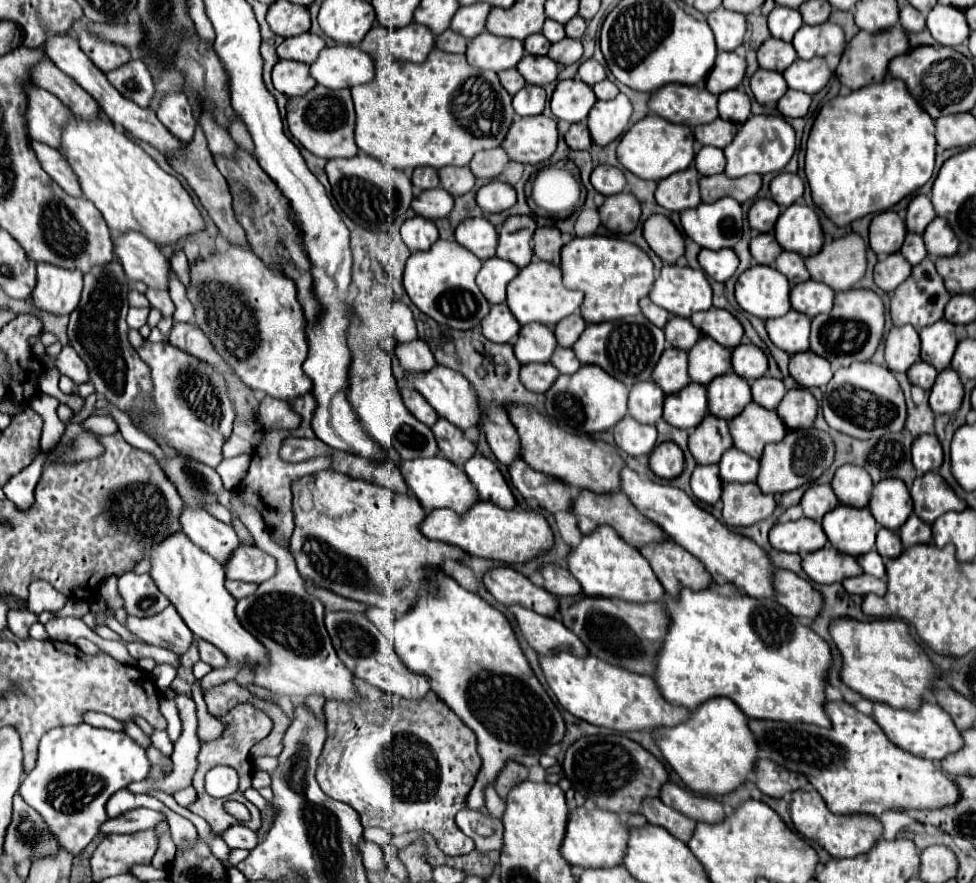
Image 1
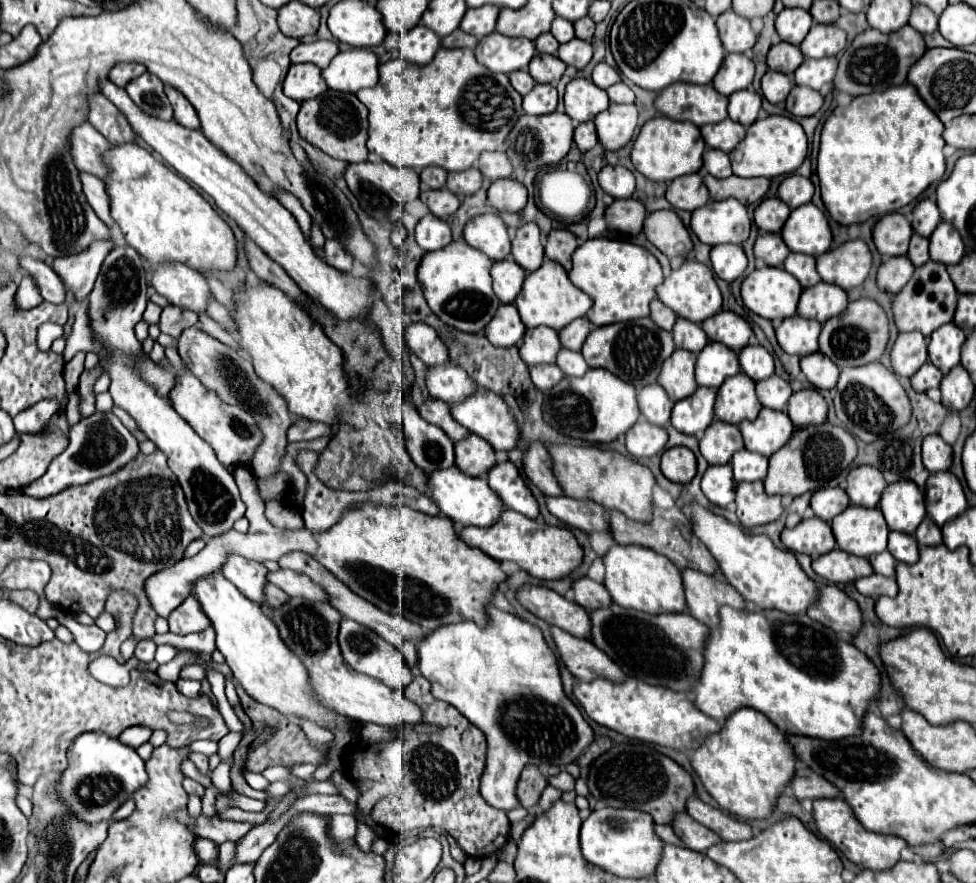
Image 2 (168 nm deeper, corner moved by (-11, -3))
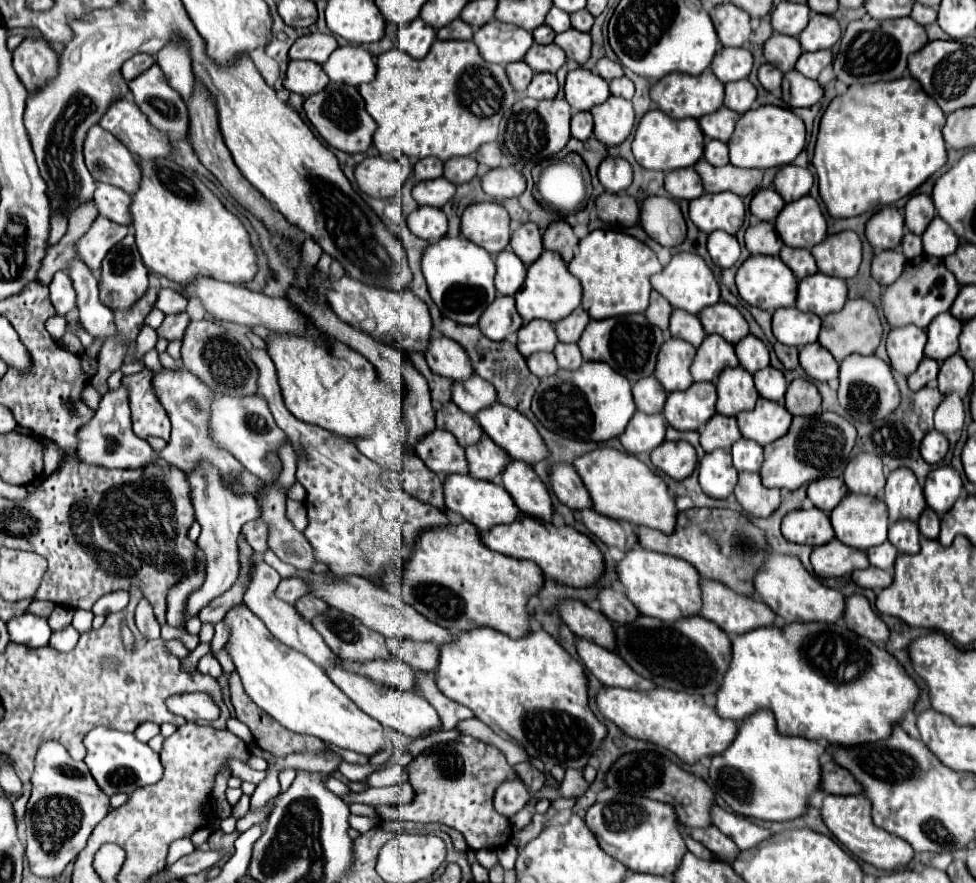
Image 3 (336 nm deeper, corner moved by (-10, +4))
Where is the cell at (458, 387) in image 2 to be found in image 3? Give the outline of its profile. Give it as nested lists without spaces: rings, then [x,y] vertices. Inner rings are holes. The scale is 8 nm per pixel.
[[[473,375],[469,381],[453,381],[451,399],[469,415],[475,415],[477,409],[491,405],[497,399],[495,389],[483,381],[479,375]]]

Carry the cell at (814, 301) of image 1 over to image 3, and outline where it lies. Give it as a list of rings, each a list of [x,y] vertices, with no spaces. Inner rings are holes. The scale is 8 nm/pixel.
[[[815,273],[799,281],[797,291],[799,311],[811,311],[819,317],[825,317],[827,313],[843,309],[845,301],[847,301],[847,283],[839,277]]]

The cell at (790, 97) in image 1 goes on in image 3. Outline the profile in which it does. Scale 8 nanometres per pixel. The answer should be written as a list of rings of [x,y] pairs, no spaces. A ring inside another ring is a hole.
[[[799,71],[783,75],[783,101],[789,107],[811,107],[823,97],[823,89],[817,81],[807,79]]]

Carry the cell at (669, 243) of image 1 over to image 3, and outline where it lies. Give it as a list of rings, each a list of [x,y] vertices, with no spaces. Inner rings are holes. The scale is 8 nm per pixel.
[[[647,197],[641,207],[641,225],[663,247],[677,247],[687,235],[683,213],[669,197]]]

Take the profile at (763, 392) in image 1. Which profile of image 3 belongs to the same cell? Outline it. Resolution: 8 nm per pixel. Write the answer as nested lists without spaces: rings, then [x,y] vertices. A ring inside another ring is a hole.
[[[765,367],[765,369],[757,371],[753,377],[755,377],[755,387],[763,399],[783,403],[787,381],[779,369]]]

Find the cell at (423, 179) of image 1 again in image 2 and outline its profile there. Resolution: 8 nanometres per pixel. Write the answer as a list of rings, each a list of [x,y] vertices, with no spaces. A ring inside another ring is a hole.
[[[428,166],[420,172],[420,180],[428,188],[444,188],[446,186],[446,170],[440,166]]]

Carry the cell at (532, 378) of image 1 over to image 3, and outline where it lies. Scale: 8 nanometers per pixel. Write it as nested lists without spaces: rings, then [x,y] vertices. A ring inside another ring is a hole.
[[[535,353],[535,355],[527,357],[527,365],[529,365],[529,371],[533,375],[537,375],[539,379],[551,377],[559,369],[553,353]]]

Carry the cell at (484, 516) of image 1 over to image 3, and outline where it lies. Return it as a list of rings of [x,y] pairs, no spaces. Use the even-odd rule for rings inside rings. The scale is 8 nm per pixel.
[[[519,513],[517,521],[509,525],[495,525],[489,531],[481,533],[481,541],[491,551],[515,557],[515,559],[529,559],[539,565],[547,579],[571,585],[571,587],[585,587],[591,585],[603,573],[603,555],[597,545],[583,533],[573,527],[555,527],[553,523],[543,523],[535,517]]]

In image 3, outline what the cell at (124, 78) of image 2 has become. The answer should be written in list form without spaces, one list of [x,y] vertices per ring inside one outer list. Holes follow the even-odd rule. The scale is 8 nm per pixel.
[[[145,53],[135,55],[135,57],[131,57],[131,59],[127,59],[127,61],[123,63],[121,75],[123,75],[125,81],[131,81],[133,77],[137,77],[137,75],[143,73],[145,69],[149,69],[153,63],[155,63],[155,59],[153,59],[151,55],[145,55]]]

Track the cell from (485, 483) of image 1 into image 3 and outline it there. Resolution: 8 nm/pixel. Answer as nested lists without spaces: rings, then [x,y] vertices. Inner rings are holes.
[[[515,459],[509,461],[509,465],[501,473],[501,483],[523,513],[541,521],[551,521],[553,505],[549,499],[549,491],[535,475],[531,465]]]

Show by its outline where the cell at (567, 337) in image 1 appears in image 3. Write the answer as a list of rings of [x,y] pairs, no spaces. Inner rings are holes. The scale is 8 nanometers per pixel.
[[[577,307],[571,315],[567,315],[565,319],[555,323],[559,341],[563,341],[563,343],[577,343],[589,321],[591,321],[591,317],[581,307]]]

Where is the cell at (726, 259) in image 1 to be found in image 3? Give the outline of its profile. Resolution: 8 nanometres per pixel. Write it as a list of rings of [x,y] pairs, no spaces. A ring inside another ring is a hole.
[[[715,231],[715,233],[709,235],[707,249],[709,249],[713,263],[721,269],[733,267],[739,259],[739,253],[741,253],[737,239],[729,233],[723,233],[723,231]]]

